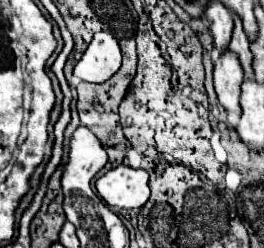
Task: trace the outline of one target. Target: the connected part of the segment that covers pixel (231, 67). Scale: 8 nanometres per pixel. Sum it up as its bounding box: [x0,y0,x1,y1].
[214,50,244,116]

